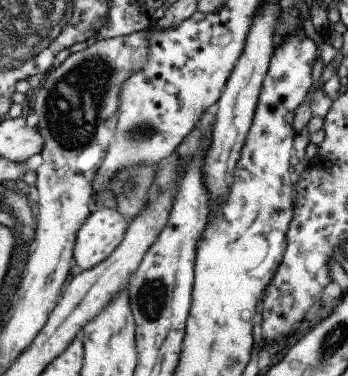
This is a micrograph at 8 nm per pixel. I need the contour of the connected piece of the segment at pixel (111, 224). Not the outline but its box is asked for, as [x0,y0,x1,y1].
[75,207,129,271]

